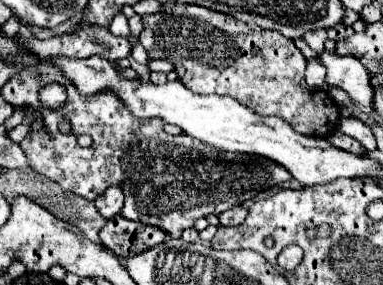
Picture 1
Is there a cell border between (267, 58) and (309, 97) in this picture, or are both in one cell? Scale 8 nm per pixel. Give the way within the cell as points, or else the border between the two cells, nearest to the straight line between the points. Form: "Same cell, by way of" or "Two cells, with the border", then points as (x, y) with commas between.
Same cell, by way of (288, 86)

